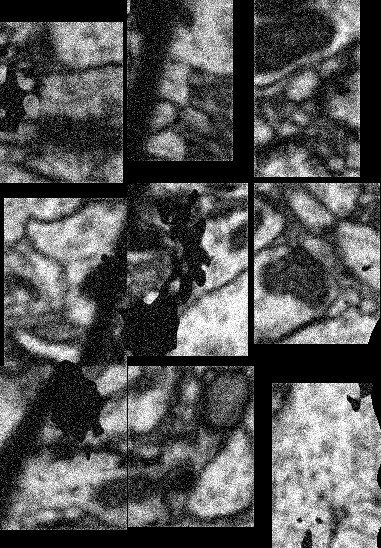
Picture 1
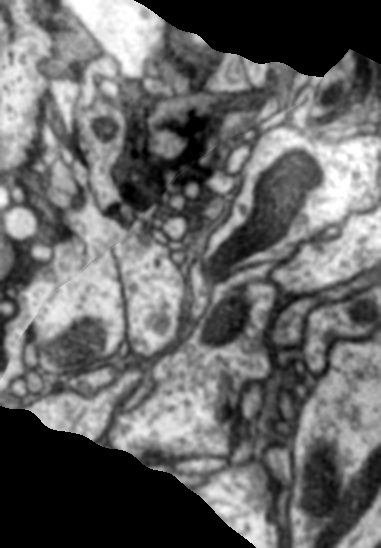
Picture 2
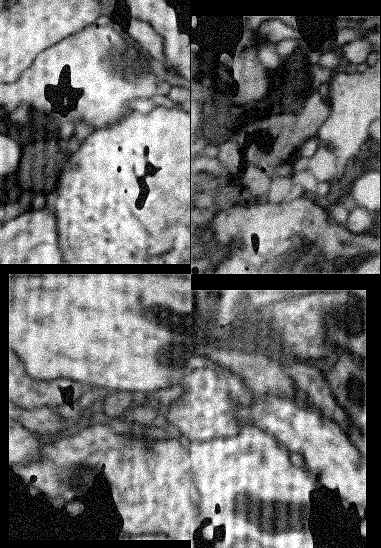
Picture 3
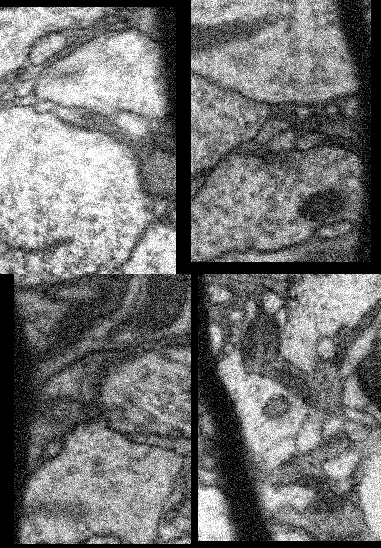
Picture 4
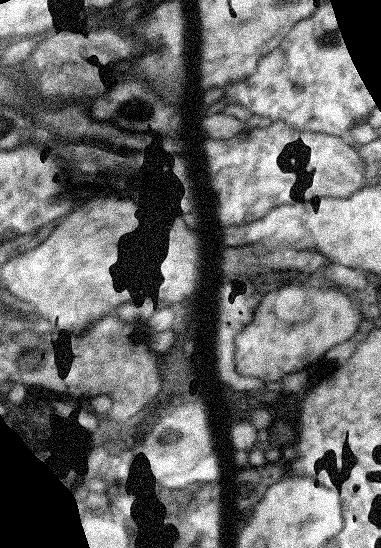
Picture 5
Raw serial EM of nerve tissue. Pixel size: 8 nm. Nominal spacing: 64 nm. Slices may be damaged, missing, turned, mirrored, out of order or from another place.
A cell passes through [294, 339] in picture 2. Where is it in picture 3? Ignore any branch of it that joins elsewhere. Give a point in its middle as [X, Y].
[44, 420]

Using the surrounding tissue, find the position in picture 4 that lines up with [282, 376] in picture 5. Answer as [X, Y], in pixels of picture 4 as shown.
[153, 112]

